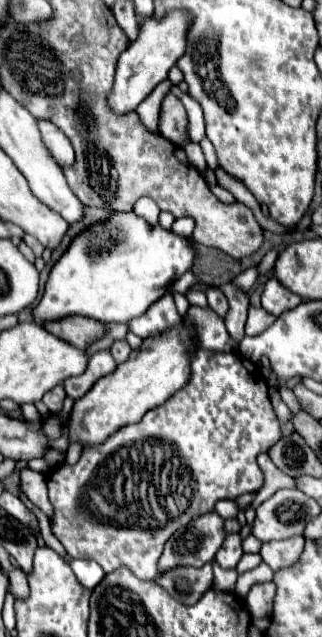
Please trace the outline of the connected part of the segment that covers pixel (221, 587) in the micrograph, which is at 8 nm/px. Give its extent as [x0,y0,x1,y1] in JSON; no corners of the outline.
[212,562,238,592]

